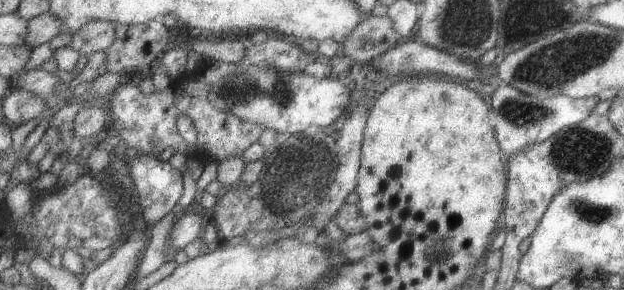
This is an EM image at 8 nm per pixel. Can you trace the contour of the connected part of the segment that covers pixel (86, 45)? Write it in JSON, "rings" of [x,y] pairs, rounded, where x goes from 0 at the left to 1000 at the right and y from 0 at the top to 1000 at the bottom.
{"rings":[[[147,69],[133,86],[106,159],[115,159],[139,193],[173,169],[188,124],[188,86],[179,69]]]}

